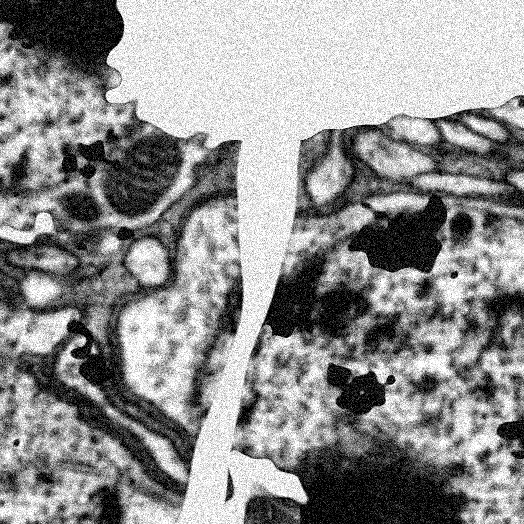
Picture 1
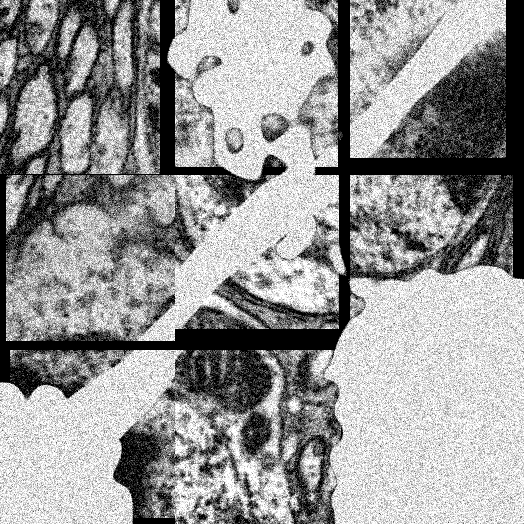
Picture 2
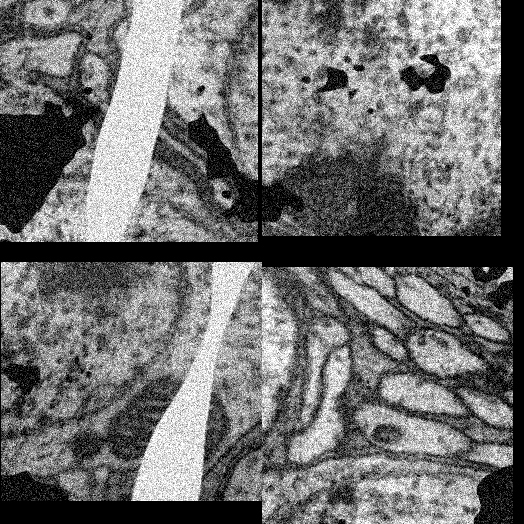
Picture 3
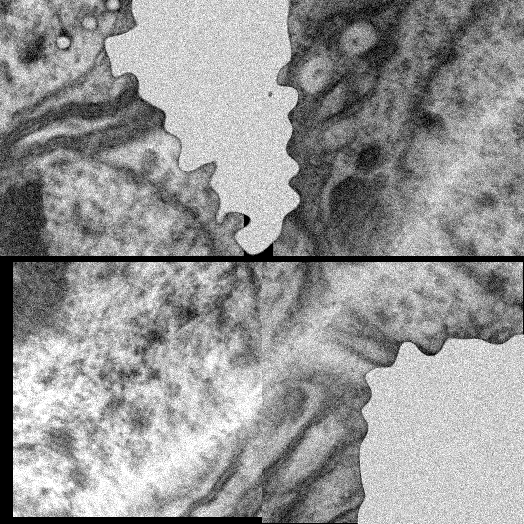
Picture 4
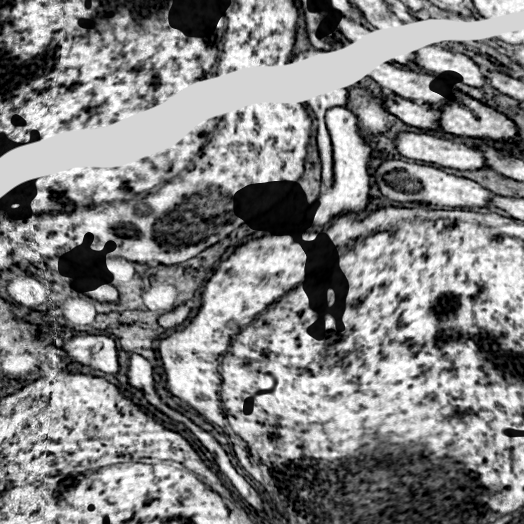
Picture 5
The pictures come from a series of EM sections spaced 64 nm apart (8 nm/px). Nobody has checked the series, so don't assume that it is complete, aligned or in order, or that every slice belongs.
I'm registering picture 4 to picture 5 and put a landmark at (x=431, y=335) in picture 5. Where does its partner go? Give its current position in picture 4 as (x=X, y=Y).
(x=125, y=393)

